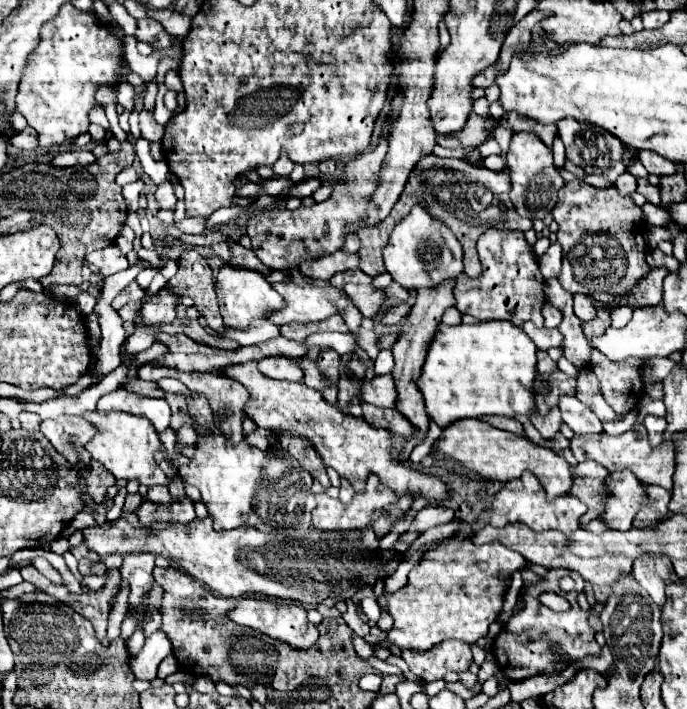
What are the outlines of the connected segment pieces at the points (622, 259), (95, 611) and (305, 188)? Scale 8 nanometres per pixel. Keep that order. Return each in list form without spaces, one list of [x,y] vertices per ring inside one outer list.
[[[580,180],[566,182],[552,216],[560,226],[558,242],[564,252],[558,280],[570,294],[582,292],[600,302],[612,302],[618,294],[632,292],[636,282],[648,274],[642,210],[630,196],[620,196],[614,186],[600,190]]]
[[[110,570],[108,576],[110,576],[108,584],[104,588],[100,588],[98,592],[70,594],[68,600],[64,600],[66,606],[70,606],[80,616],[84,616],[84,618],[88,618],[92,622],[92,626],[96,630],[96,638],[100,640],[102,646],[108,646],[108,638],[106,638],[106,622],[108,620],[106,618],[108,618],[108,612],[110,612],[112,602],[114,602],[114,594],[118,592],[118,584],[120,584],[118,570]]]
[[[304,178],[302,182],[294,184],[290,188],[290,196],[298,196],[298,198],[306,198],[310,194],[314,194],[314,190],[318,190],[322,186],[320,178]]]

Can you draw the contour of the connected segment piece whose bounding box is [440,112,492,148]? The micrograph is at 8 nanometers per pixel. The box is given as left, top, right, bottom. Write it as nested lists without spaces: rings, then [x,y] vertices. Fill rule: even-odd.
[[[472,112],[472,118],[468,118],[468,126],[464,126],[464,130],[460,130],[460,134],[450,134],[440,138],[440,146],[444,148],[476,148],[480,144],[484,144],[488,138],[492,138],[492,134],[484,128],[486,118],[478,116]]]

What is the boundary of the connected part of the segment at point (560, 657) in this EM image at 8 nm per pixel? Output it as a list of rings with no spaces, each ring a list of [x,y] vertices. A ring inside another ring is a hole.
[[[550,570],[546,574],[546,580],[548,582],[528,588],[524,592],[524,604],[526,604],[524,610],[514,614],[508,620],[508,624],[502,628],[498,638],[494,640],[492,652],[496,656],[496,662],[502,670],[502,674],[508,680],[520,682],[520,680],[526,680],[536,674],[550,674],[550,672],[562,670],[564,662],[576,662],[584,656],[600,654],[600,646],[594,640],[594,630],[588,626],[588,612],[580,610],[578,602],[576,602],[576,596],[584,590],[584,580],[580,578],[580,574],[576,574],[572,570]],[[566,574],[572,576],[572,580],[576,582],[576,588],[572,592],[562,592],[558,586],[560,578]],[[540,590],[562,594],[572,604],[572,608],[568,612],[552,612],[550,608],[544,608],[538,600],[538,596],[542,594]]]

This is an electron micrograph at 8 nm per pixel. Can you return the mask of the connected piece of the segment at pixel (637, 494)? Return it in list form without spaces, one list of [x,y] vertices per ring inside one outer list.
[[[630,470],[608,474],[606,492],[610,496],[606,498],[604,510],[598,518],[612,530],[630,530],[634,514],[648,504],[640,480]]]

